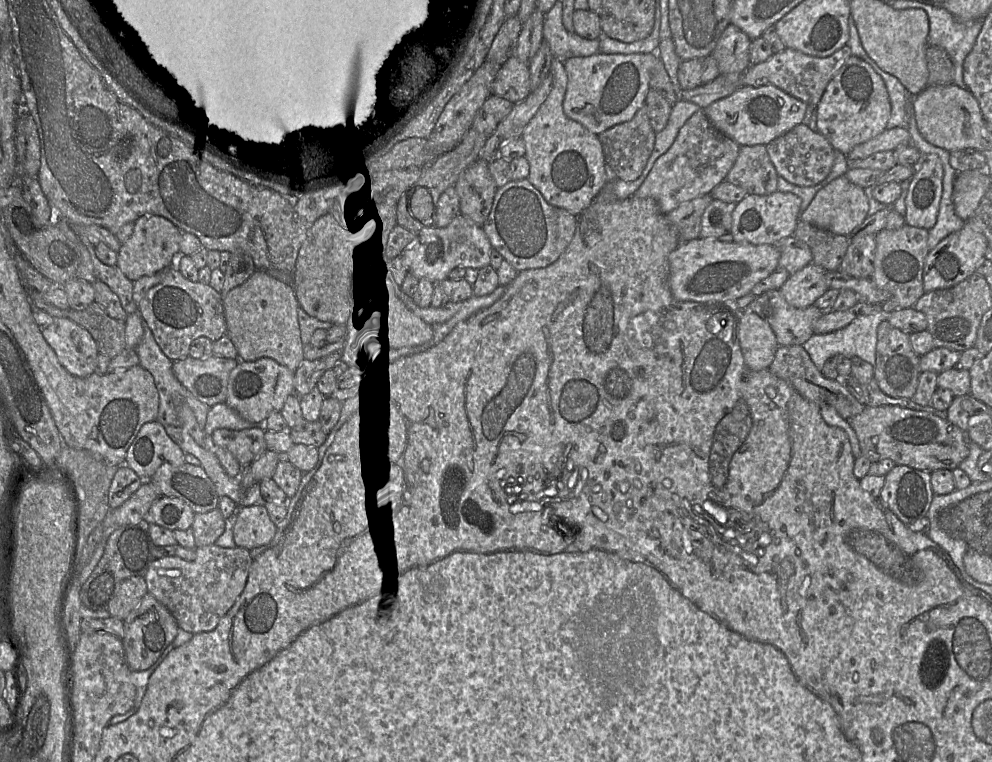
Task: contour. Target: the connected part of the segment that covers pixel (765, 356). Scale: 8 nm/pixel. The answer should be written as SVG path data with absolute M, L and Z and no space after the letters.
M749 310L739 315L738 341L751 371L768 369L779 346L771 326Z

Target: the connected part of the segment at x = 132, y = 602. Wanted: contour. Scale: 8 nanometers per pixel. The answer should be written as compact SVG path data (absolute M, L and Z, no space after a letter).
M133 576L118 583L109 601L108 611L112 617L125 620L148 593L145 578Z

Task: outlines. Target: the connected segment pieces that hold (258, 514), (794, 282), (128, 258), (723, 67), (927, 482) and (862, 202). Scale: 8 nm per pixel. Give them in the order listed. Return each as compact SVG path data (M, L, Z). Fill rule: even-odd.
M264 505L238 507L234 518L233 537L238 547L249 551L271 543L277 534L277 527L269 517Z
M810 263L789 276L779 289L785 300L795 308L807 308L829 289L826 270Z
M145 214L134 222L132 235L122 243L117 252L116 266L132 282L143 276L162 272L174 265L180 255L182 231L168 219L154 214Z
M734 24L725 28L711 53L720 75L743 74L749 68L751 42L751 38Z
M897 464L885 475L885 483L880 492L880 500L906 525L926 517L933 496L931 472Z
M845 174L821 188L802 212L801 220L838 235L849 235L868 217L869 204L864 188L850 182Z

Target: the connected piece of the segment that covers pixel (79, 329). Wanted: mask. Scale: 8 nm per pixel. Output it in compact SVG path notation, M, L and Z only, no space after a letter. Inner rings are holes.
M54 318L42 335L70 374L85 378L94 373L99 351L85 328L68 318Z

